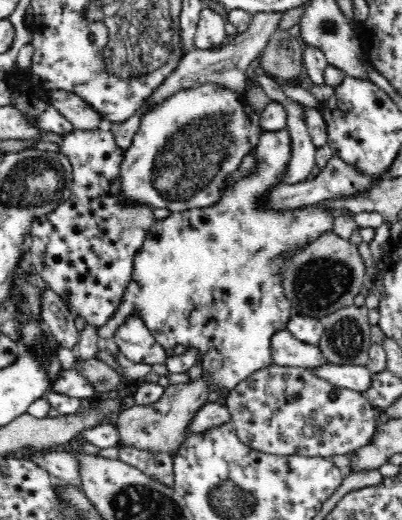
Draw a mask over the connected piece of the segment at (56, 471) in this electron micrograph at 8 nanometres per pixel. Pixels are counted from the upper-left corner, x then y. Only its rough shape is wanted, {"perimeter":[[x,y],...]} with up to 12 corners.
{"perimeter":[[31,452],[52,479],[81,490],[75,452]]}

